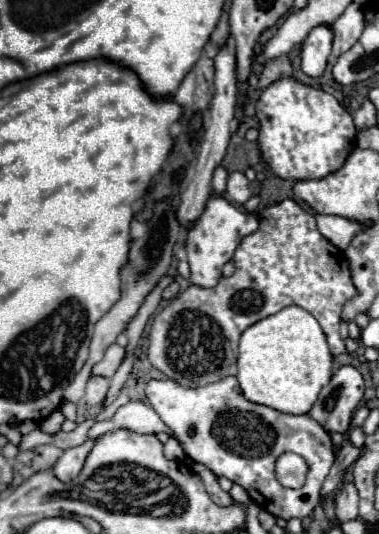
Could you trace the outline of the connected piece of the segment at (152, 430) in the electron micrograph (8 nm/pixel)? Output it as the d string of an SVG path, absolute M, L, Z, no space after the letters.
M131 400L129 404L121 406L111 420L95 422L93 428L89 430L89 438L99 438L109 430L119 430L119 428L133 430L139 434L159 434L159 432L171 434L171 430L161 422L161 418L151 406L139 400Z

